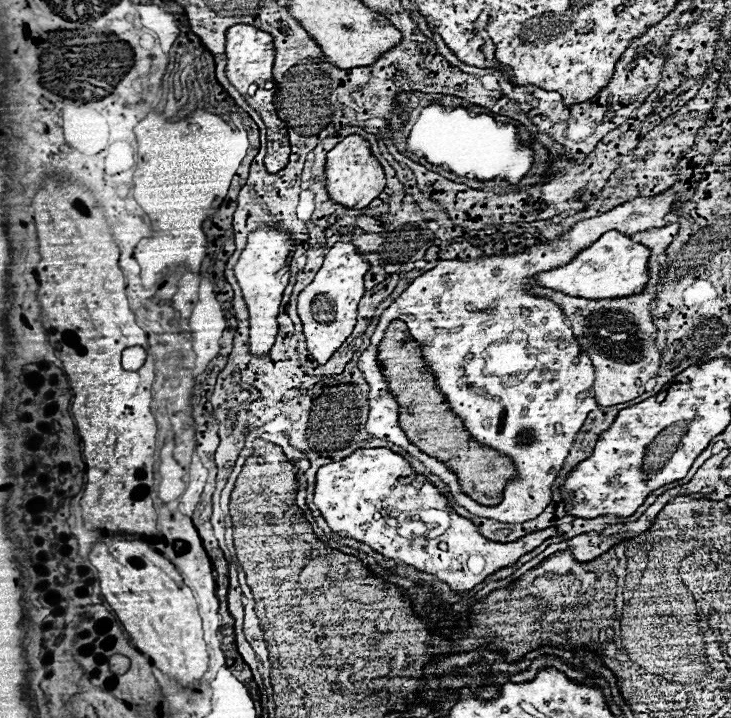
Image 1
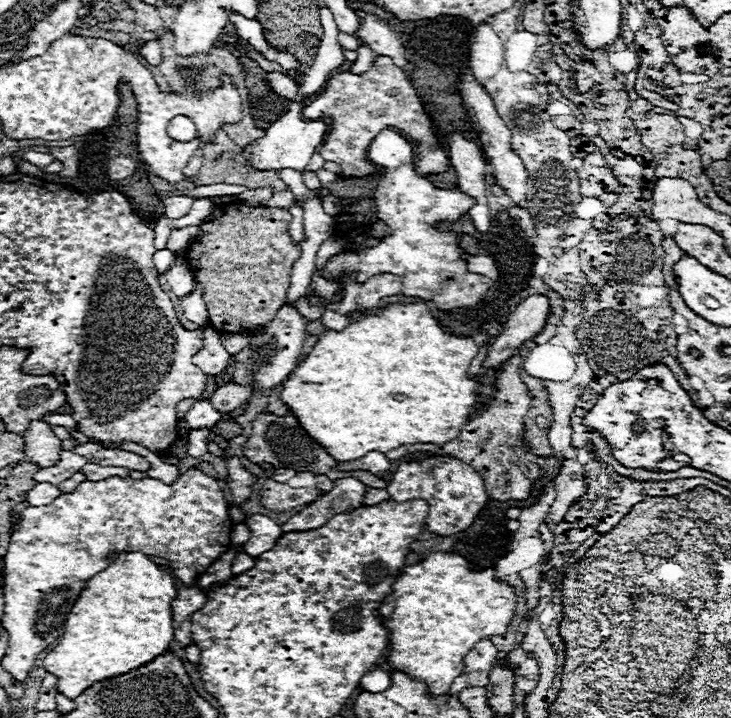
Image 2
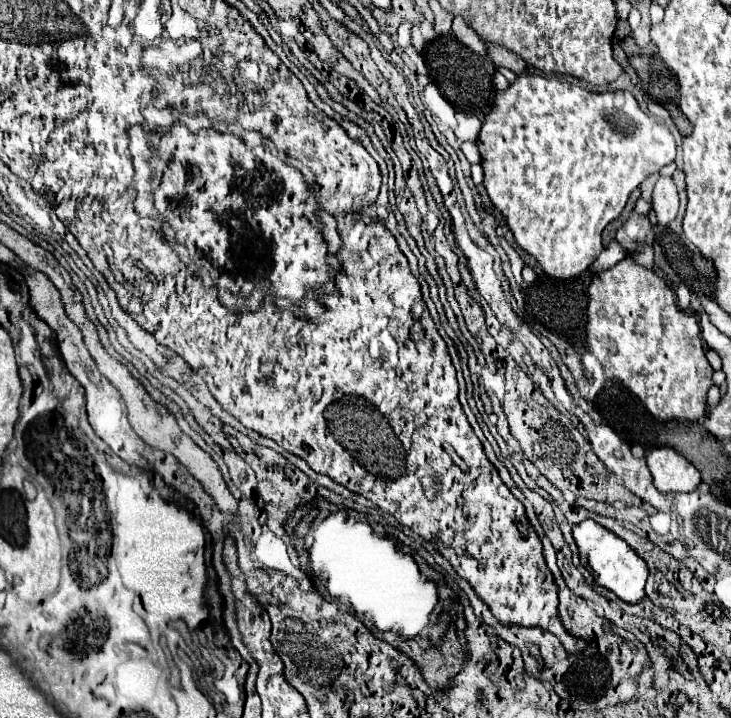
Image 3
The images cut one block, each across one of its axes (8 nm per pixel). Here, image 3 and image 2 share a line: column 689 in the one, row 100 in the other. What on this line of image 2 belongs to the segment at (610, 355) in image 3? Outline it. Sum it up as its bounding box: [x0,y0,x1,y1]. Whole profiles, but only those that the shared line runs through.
[302,54,450,180]

